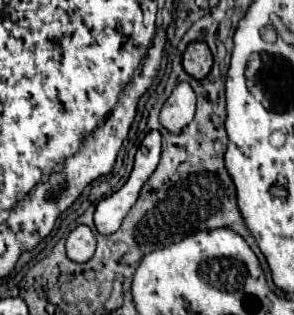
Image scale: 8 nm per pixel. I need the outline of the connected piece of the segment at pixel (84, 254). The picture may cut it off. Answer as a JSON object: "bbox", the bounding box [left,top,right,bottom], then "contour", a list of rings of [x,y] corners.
{"bbox":[67,226,95,262],"contour":[[[77,226],[67,238],[67,256],[73,262],[87,262],[95,254],[95,236],[87,226]]]}

